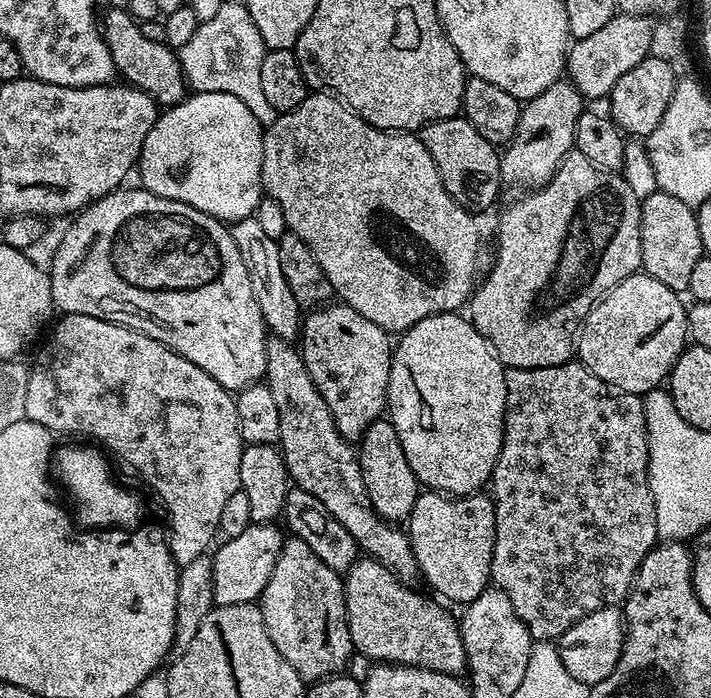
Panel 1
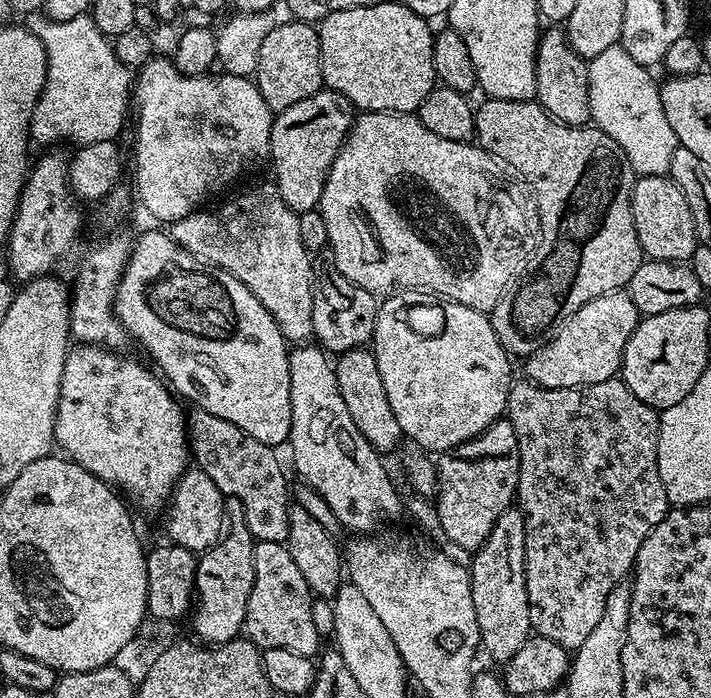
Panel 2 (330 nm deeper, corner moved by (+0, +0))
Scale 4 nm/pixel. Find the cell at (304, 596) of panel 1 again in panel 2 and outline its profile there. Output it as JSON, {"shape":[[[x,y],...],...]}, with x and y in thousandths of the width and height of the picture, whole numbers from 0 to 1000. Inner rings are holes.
{"shape":[[[360,775],[357,788],[357,845],[346,862],[342,910],[361,928],[414,931],[414,937],[439,943],[451,933],[453,913],[442,903],[440,851],[425,828],[425,817],[408,799],[404,778]]]}

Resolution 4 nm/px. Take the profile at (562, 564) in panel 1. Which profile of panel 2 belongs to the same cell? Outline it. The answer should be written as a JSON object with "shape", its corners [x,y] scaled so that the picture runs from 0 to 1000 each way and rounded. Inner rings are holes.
{"shape":[[[731,542],[722,549],[719,559],[714,560],[712,600],[723,610],[723,622],[729,622],[731,666],[729,668],[729,696],[726,698],[724,721],[729,723],[731,735],[737,738],[737,764],[740,765],[740,799],[737,801],[737,809],[740,811],[740,857],[743,858],[743,867],[745,868],[748,904],[755,911],[774,914],[774,920],[785,920],[785,926],[790,926],[800,931],[809,931],[813,926],[819,926],[819,920],[824,920],[826,911],[835,904],[835,897],[841,897],[841,890],[847,887],[847,874],[852,874],[852,857],[858,857],[858,845],[864,845],[864,840],[873,835],[873,832],[890,818],[895,795],[903,782],[903,777],[914,765],[914,759],[920,759],[925,754],[925,748],[931,748],[931,742],[942,731],[942,723],[937,713],[937,702],[931,696],[931,685],[925,679],[925,650],[923,646],[925,645],[928,590],[921,585],[916,585],[909,576],[903,576],[903,570],[893,567],[890,562],[878,552],[876,543],[872,542],[862,542],[852,547],[847,547],[845,550],[813,553],[812,556],[764,556],[761,550],[750,550],[748,546],[741,542]]]}

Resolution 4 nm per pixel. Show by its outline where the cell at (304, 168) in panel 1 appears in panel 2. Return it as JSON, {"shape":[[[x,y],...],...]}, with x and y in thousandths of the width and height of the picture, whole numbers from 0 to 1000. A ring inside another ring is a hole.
{"shape":[[[506,160],[496,170],[495,185],[489,188],[489,196],[484,199],[482,209],[464,238],[447,301],[453,312],[459,312],[461,355],[467,361],[468,375],[473,377],[468,378],[471,388],[492,398],[492,404],[509,410],[509,415],[525,421],[551,421],[558,415],[603,418],[606,424],[623,427],[637,436],[661,438],[661,444],[689,450],[695,438],[700,438],[710,428],[722,403],[744,383],[759,347],[759,308],[754,299],[754,288],[740,269],[737,277],[736,268],[738,265],[724,251],[717,249],[716,242],[696,223],[675,211],[674,205],[651,206],[616,198],[610,186],[599,186],[599,181],[594,181],[589,165],[571,160]]]}

